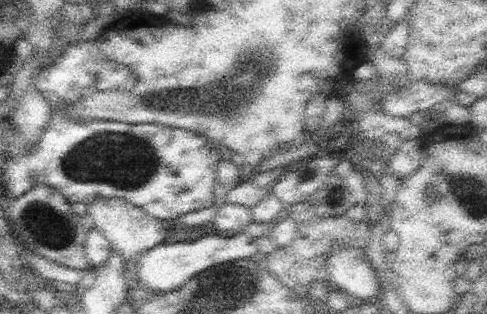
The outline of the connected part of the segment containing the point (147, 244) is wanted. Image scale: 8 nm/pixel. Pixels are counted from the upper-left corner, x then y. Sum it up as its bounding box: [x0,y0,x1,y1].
[85,197,168,260]

